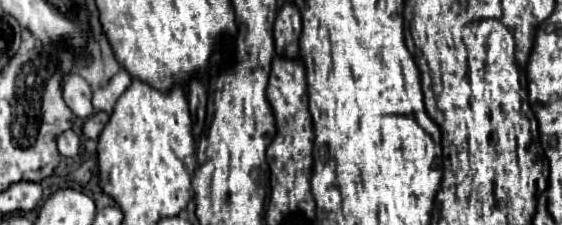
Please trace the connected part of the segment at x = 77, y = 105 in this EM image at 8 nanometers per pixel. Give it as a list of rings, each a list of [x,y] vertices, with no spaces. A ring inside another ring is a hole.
[[[76,71],[64,79],[62,91],[66,105],[74,111],[74,115],[78,115],[80,119],[88,119],[94,113],[92,89]]]

